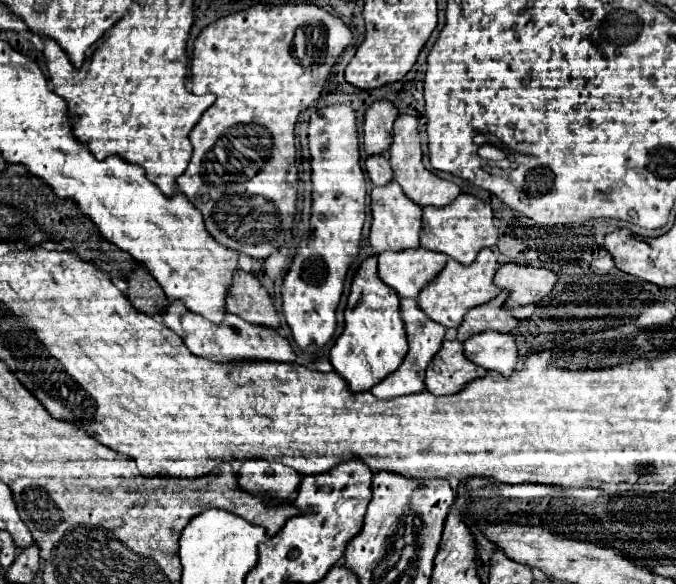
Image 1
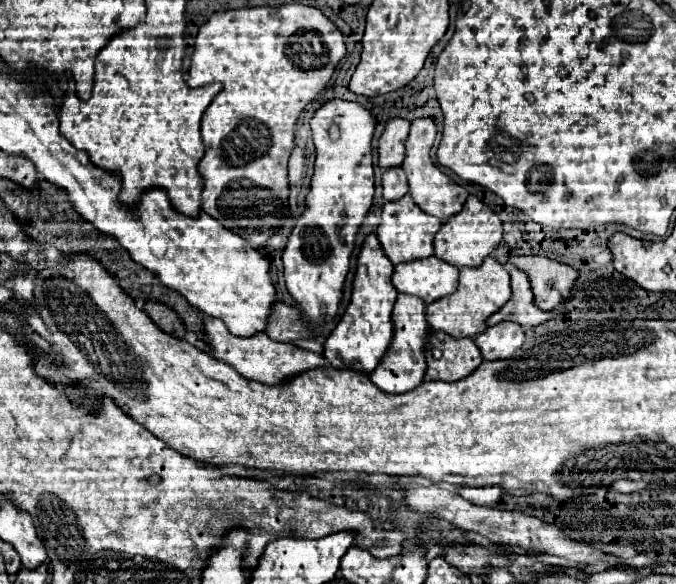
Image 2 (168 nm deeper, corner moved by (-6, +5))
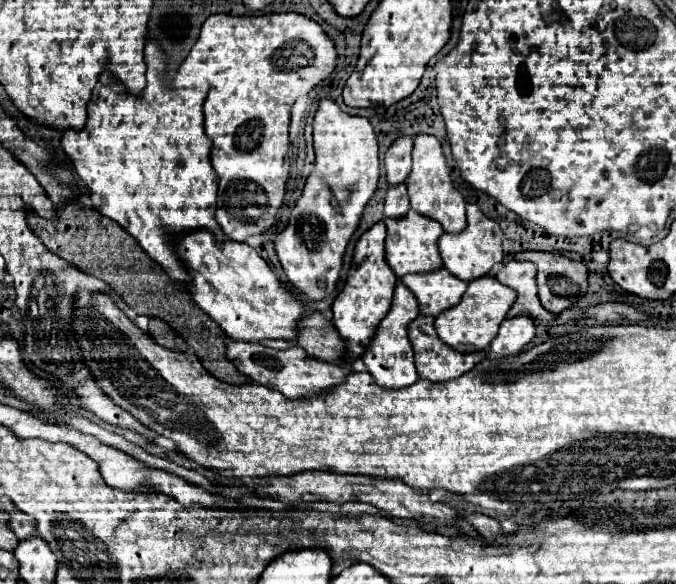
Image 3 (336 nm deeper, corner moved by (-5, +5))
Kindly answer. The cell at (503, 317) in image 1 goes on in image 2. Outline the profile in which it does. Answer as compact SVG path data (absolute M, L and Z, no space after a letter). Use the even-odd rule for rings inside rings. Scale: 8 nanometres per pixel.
M510 266L508 272L510 272L510 284L512 284L512 298L500 308L500 312L490 316L488 326L510 320L510 322L520 324L522 328L530 328L530 326L544 324L562 314L562 310L560 312L544 312L544 310L536 308L528 274L514 266Z

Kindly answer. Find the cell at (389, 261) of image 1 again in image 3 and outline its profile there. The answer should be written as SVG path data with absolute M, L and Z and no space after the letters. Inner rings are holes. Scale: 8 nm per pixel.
M445 268L427 274L405 274L401 282L419 300L419 310L425 316L439 316L443 310L457 304L467 288L463 280L457 280Z

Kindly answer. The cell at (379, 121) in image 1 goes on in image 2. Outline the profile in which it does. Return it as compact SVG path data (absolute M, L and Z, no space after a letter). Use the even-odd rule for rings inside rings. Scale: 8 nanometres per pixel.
M394 118L386 124L386 130L380 138L378 146L378 164L382 168L396 168L402 166L406 156L406 138L408 138L410 122L402 118Z

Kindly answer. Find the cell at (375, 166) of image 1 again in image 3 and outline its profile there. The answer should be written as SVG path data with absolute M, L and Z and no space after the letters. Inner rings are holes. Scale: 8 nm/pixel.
M397 184L387 188L387 198L385 198L385 216L389 218L401 218L409 210L409 196L407 196L407 186Z

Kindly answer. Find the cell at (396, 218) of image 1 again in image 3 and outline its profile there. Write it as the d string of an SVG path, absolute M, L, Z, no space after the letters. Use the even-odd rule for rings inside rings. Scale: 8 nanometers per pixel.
M409 210L407 216L401 220L383 220L387 226L387 238L385 238L385 258L387 264L393 268L393 272L401 278L409 272L433 272L443 266L443 260L437 250L437 240L443 234L441 224L435 220L429 220L427 216L421 216L419 212Z

